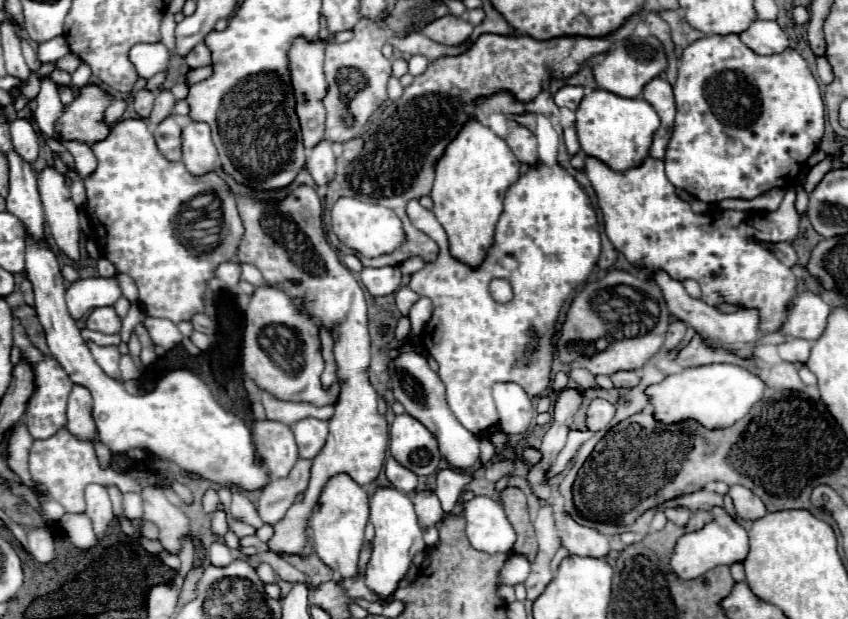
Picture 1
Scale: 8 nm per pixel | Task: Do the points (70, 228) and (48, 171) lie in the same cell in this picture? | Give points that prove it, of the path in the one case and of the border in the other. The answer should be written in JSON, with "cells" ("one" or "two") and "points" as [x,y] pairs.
{"cells":"one","points":[[50,202]]}

